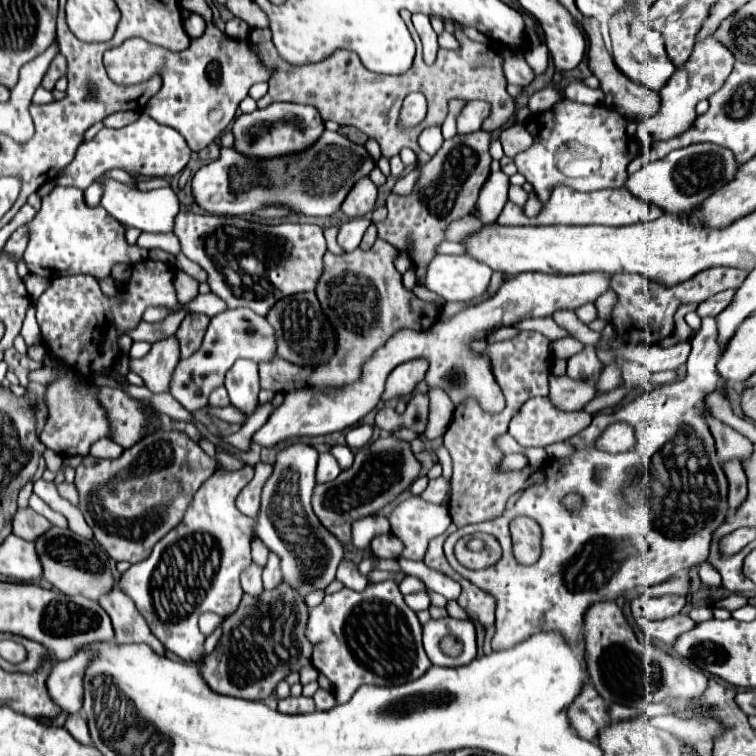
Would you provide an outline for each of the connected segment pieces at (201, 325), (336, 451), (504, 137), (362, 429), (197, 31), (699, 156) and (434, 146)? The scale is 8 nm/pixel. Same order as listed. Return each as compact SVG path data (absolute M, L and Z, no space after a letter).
M187 315L183 319L181 327L175 333L175 337L179 341L179 349L181 349L181 359L191 357L201 347L207 325L209 325L207 315Z
M335 445L335 447L331 447L331 453L335 455L335 459L339 461L339 465L343 469L347 469L353 461L353 451L347 445Z
M515 123L507 129L503 129L501 137L499 137L501 145L503 145L503 151L507 157L515 157L517 153L521 153L523 149L529 149L529 145L533 143L533 137L531 133L525 129L525 125L521 123Z
M357 425L347 433L347 445L367 445L371 441L373 427L371 425Z
M191 13L191 17L185 19L183 25L185 25L185 31L189 37L201 37L205 33L205 21L203 21L203 17L199 17L195 13Z
M697 143L677 151L671 151L665 159L643 165L635 175L627 179L627 189L641 199L653 201L653 205L663 207L667 213L693 213L707 197L711 197L717 189L733 181L737 175L739 163L735 155L713 143Z
M425 129L421 135L419 135L419 145L425 153L429 153L431 157L441 149L441 143L443 143L443 137L441 137L441 129Z

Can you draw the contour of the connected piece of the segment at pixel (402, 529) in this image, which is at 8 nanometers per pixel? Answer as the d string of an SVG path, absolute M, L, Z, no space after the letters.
M415 495L399 503L387 519L391 523L391 533L403 543L399 557L413 561L423 561L429 541L441 535L451 523L445 507L427 503Z

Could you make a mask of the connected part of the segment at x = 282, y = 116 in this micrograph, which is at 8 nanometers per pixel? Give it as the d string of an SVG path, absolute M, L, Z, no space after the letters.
M271 103L265 109L257 109L249 115L239 115L233 123L233 133L237 137L235 149L253 157L273 157L279 153L295 153L303 145L311 145L319 133L323 133L323 121L315 107L295 105L295 103Z

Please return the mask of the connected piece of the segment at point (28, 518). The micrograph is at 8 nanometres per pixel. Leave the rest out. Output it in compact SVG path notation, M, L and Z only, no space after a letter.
M29 507L19 509L13 517L13 533L25 541L37 541L49 529L51 529L51 523Z

